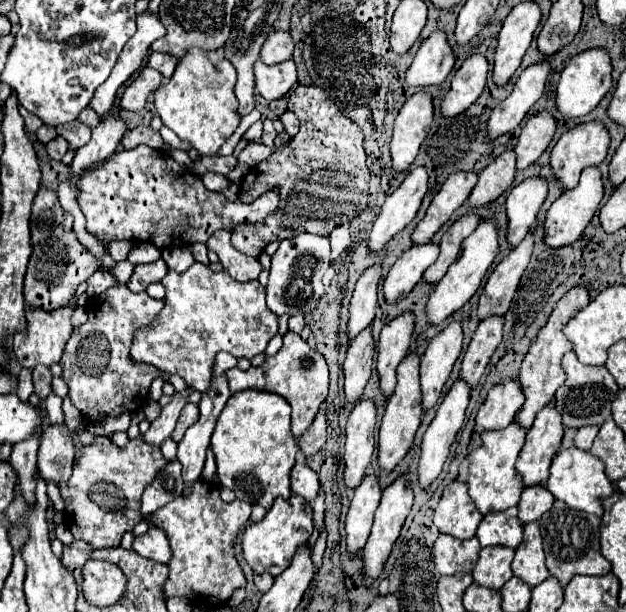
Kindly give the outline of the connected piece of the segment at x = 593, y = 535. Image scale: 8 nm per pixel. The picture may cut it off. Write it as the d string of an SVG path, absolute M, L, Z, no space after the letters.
M554 501L552 509L540 519L540 531L546 553L546 567L550 575L558 579L562 587L574 575L606 575L610 573L610 561L600 553L600 517L566 507L562 501Z

